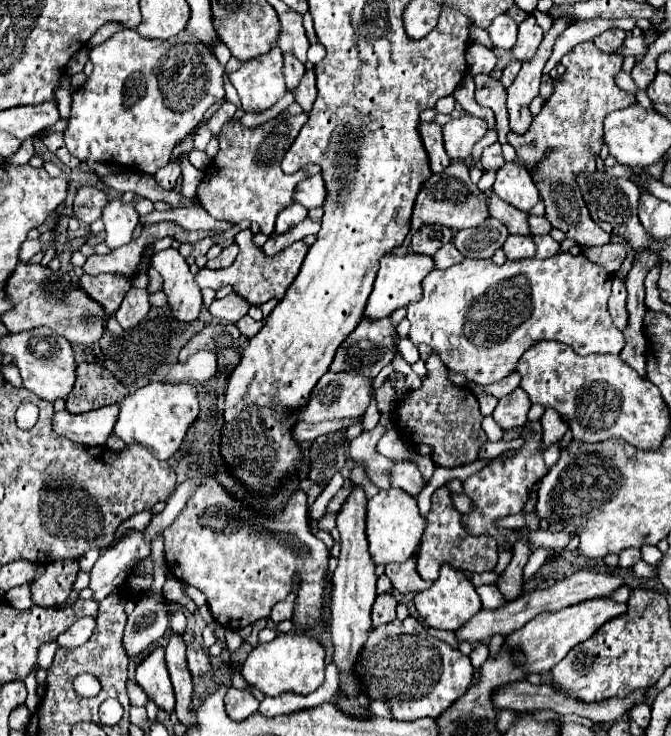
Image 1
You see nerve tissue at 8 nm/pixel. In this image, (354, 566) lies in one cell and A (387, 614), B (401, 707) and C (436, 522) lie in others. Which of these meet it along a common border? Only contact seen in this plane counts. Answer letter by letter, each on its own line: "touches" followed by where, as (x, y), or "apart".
A: touches (370, 611)
B: touches (353, 667)
C: apart

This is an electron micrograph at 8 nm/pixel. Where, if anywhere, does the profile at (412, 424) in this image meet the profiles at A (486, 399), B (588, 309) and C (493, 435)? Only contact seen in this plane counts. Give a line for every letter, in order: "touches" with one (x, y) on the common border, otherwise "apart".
A: touches (478, 405)
B: touches (441, 360)
C: touches (483, 430)

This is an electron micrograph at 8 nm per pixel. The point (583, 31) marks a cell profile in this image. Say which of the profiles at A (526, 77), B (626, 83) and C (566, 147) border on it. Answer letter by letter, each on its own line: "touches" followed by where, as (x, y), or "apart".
A: touches (553, 46)
B: apart
C: touches (575, 46)

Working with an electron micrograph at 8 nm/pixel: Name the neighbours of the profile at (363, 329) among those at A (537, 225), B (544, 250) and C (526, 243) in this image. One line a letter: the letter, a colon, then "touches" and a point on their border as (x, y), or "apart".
A: apart
B: apart
C: apart

